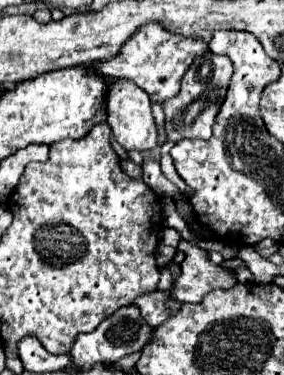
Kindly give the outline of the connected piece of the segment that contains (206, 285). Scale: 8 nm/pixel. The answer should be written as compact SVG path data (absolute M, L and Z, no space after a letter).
M182 242L177 249L184 252L184 262L180 264L180 276L170 288L170 298L178 302L200 302L210 290L232 288L238 280L224 268L210 262L206 250L198 248L194 242Z

